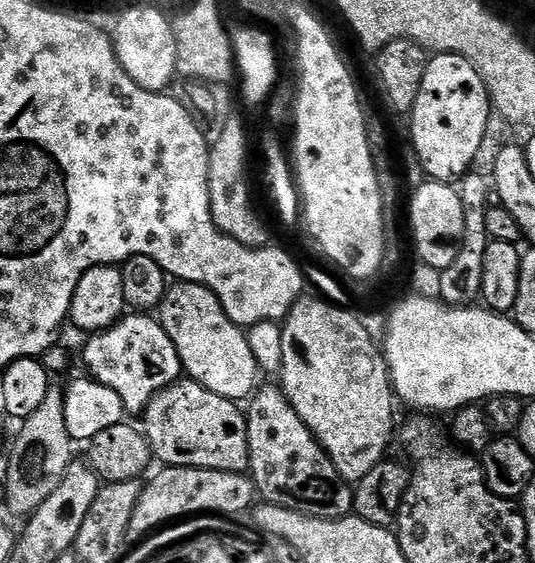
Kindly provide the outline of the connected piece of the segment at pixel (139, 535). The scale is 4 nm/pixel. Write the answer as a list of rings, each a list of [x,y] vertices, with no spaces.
[[[165,467],[143,486],[128,527],[128,538],[144,540],[150,533],[186,517],[237,517],[255,503],[252,478],[240,471],[216,471],[198,467]]]

